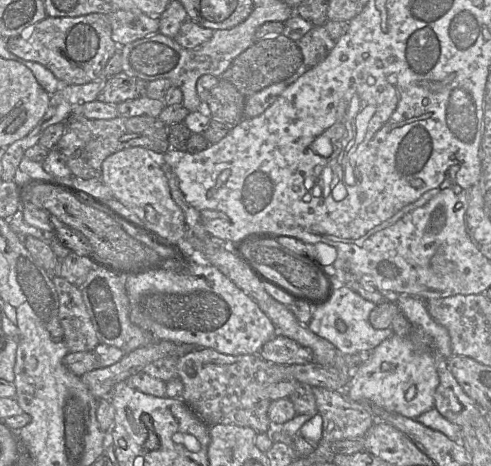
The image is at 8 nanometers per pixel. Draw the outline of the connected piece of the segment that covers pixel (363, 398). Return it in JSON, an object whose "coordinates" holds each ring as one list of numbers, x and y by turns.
{"coordinates":[[393,334,375,347,368,359,352,372,345,395,354,402,416,419,434,408,438,384,434,354,410,338]]}

